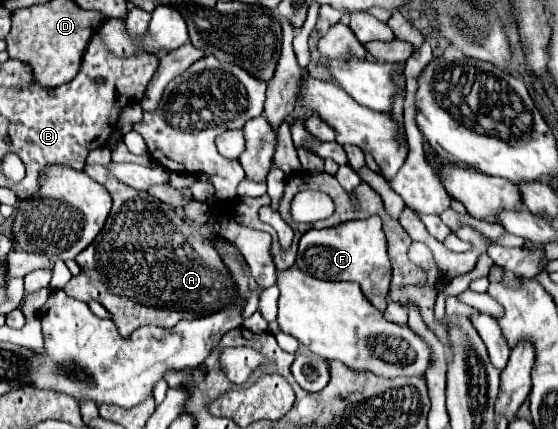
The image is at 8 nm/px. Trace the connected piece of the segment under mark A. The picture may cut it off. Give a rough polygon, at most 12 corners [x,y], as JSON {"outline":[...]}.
{"outline":[[85,173],[113,197],[63,291],[121,337],[235,303],[213,245],[169,205]]}

